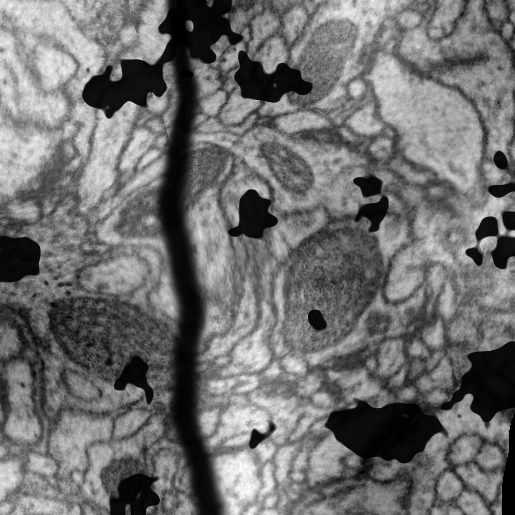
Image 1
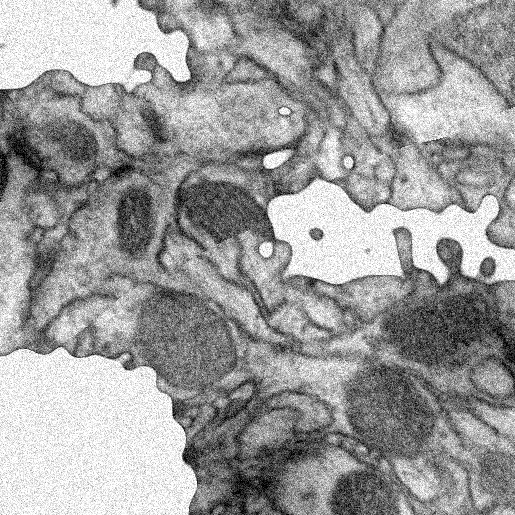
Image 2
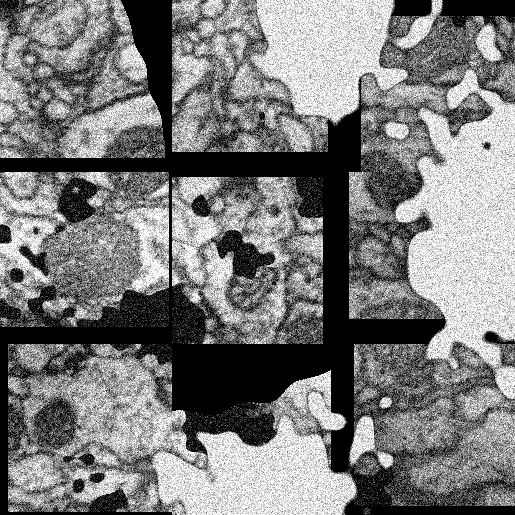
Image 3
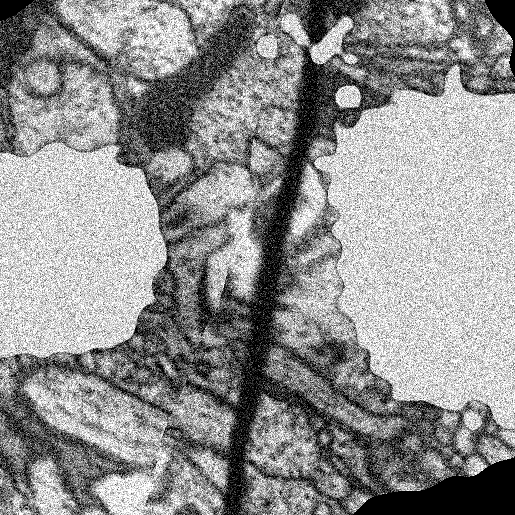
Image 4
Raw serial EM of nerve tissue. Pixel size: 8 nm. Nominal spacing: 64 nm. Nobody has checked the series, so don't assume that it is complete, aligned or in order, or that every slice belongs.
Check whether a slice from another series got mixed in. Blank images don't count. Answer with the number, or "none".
4

